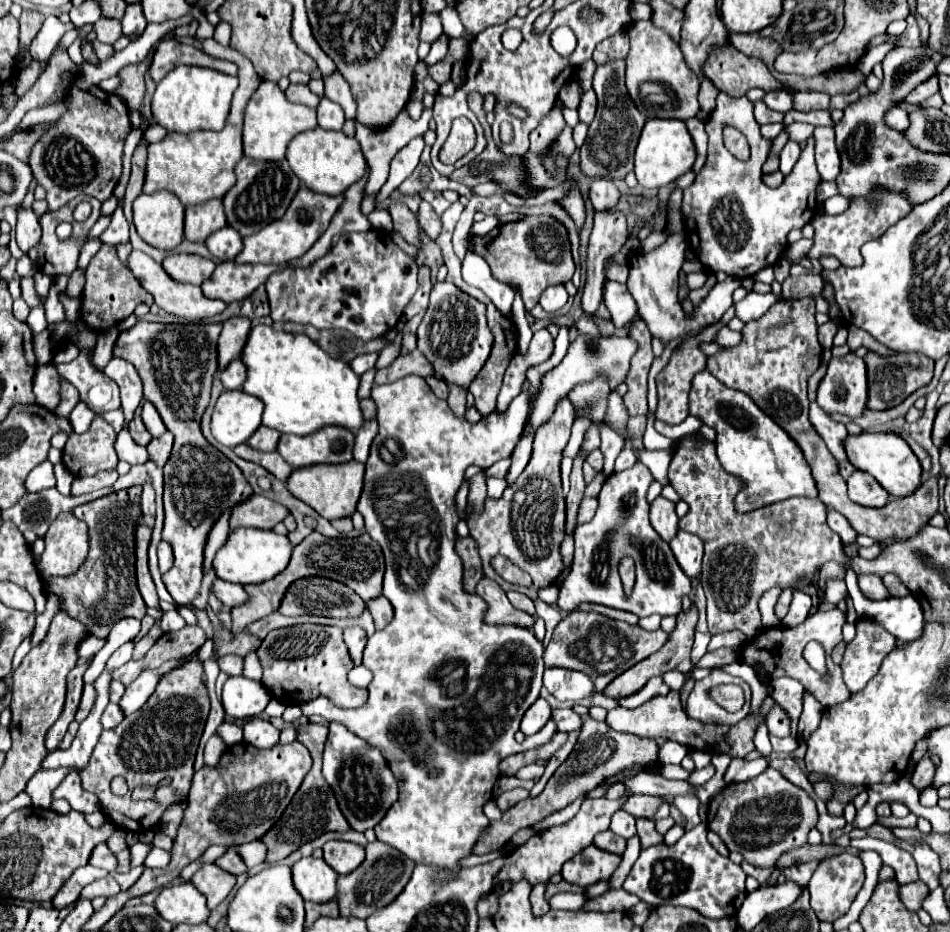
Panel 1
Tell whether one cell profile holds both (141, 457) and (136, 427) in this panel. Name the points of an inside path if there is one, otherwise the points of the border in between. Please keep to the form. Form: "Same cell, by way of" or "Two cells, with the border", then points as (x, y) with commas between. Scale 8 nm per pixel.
Two cells, with the border (126, 426), (134, 442), (140, 446), (147, 447)

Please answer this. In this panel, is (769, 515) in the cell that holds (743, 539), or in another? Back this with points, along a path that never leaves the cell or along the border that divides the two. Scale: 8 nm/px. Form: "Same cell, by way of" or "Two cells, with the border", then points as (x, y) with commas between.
Same cell, by way of (757, 529)

